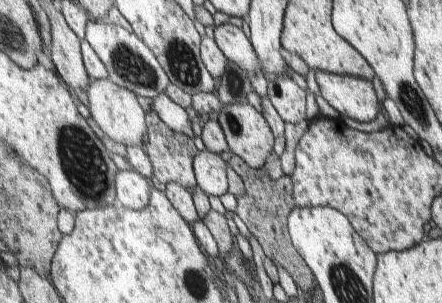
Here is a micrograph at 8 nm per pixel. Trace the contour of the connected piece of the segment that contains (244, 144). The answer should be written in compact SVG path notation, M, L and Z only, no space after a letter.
M248 102L227 104L219 112L231 151L260 171L274 151L274 130L264 113Z

